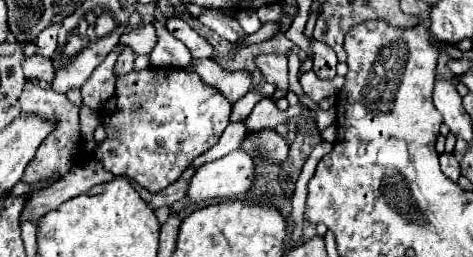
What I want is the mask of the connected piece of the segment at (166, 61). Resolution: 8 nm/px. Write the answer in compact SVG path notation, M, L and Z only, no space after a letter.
M159 21L153 23L157 29L157 45L151 51L151 65L153 67L187 67L193 57L191 51L175 39Z

